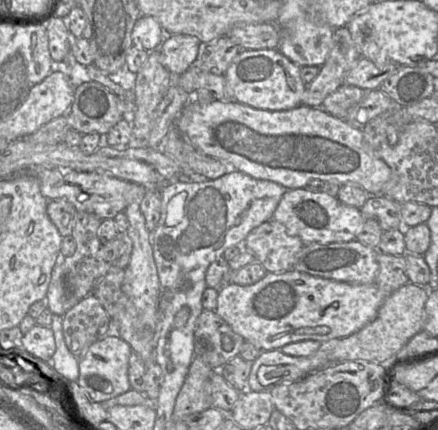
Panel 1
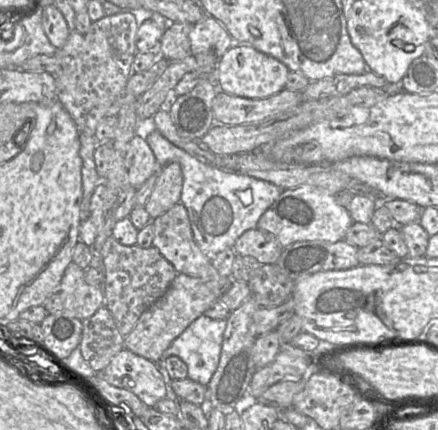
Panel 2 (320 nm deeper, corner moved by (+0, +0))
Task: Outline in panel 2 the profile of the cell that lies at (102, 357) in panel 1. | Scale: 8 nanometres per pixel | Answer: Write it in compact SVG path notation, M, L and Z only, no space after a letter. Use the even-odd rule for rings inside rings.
M124 348L102 371L110 385L135 394L147 407L171 395L169 381L160 366Z

